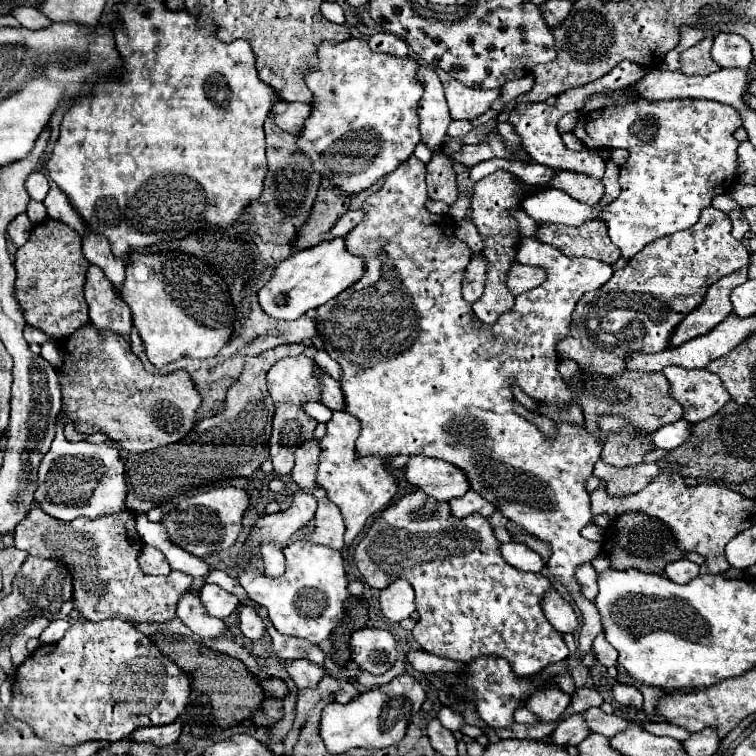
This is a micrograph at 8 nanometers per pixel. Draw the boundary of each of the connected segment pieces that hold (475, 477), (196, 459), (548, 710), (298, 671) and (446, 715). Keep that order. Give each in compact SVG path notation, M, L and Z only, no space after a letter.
M408 157L408 161L388 173L382 187L364 201L366 219L346 235L346 245L350 253L366 259L368 269L358 283L316 309L316 327L326 351L344 369L344 411L352 413L362 423L356 453L360 457L380 455L384 459L396 455L426 455L450 461L468 475L470 487L494 503L504 517L518 523L530 535L546 541L552 551L548 569L566 585L584 617L578 633L578 651L580 657L584 657L592 653L592 641L602 631L602 625L594 603L582 597L580 585L574 579L574 569L594 559L600 551L600 543L584 539L580 531L592 521L590 495L584 489L584 481L592 475L602 445L586 427L568 423L558 423L556 439L546 439L536 425L514 413L512 387L518 385L538 403L572 403L572 393L558 373L556 345L570 333L572 311L578 299L588 291L600 289L610 279L612 267L594 263L594 259L566 257L556 247L540 243L537 238L521 238L516 261L544 267L548 279L538 289L518 295L512 311L500 315L494 325L482 325L474 319L470 303L466 303L460 293L472 249L456 237L450 215L434 215L426 209L428 193L424 177L426 165L416 157Z
M280 345L256 357L246 357L246 367L236 383L228 389L222 413L202 419L184 441L156 451L132 455L124 461L124 477L128 483L128 509L148 513L150 509L180 495L196 495L218 489L232 477L250 477L268 459L270 425L274 417L272 397L266 389L268 369L290 355L304 353L306 345Z
M538 691L526 701L526 709L538 717L540 723L554 723L570 705L570 695L564 691Z
M308 659L290 661L286 665L286 671L288 671L288 675L292 677L292 681L296 683L298 689L316 687L320 683L320 679L326 675L326 671L324 671L322 665L316 665L312 661L308 661Z
M442 707L436 717L440 719L440 723L446 729L452 729L452 731L458 731L458 729L462 729L462 725L466 725L464 723L464 715L458 713L458 711L454 711L454 709L450 709L450 707Z

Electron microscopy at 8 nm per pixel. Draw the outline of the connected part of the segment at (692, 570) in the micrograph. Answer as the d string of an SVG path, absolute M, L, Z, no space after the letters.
M678 559L678 561L672 561L666 565L664 569L664 575L676 583L688 583L692 581L696 575L700 573L700 565L698 563L692 563L688 559Z

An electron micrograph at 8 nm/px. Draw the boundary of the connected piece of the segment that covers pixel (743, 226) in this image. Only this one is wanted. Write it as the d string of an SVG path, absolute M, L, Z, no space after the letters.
M732 211L732 213L730 213L730 221L732 221L733 237L739 241L743 240L745 234L750 231L750 226L743 213L739 211Z

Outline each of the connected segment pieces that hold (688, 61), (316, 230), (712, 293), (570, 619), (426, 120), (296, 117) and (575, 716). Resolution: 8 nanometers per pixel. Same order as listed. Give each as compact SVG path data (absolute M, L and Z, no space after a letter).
M706 37L694 47L680 53L680 71L688 75L710 75L716 73L720 67L712 61L710 49L713 45L713 37Z
M326 177L320 183L312 215L296 237L296 249L310 249L324 241L326 233L336 225L336 221L350 209L354 197L340 197L336 187Z
M744 267L738 273L722 277L718 283L708 287L702 305L686 315L686 319L676 327L676 333L672 335L670 343L674 347L678 347L690 339L710 333L718 323L722 323L732 313L730 291L732 291L732 287L738 287L740 283L744 283L748 279L746 271L748 269Z
M550 591L544 597L544 613L546 619L560 633L574 633L578 629L578 617L568 601L564 601L556 591Z
M422 65L418 71L418 79L426 87L420 99L420 109L418 109L422 143L432 151L440 151L446 139L446 129L452 123L446 99L444 99L444 89L436 71L430 67Z
M288 103L288 109L282 115L276 115L276 125L292 135L300 135L300 129L304 129L308 113L310 113L308 103Z
M572 713L570 717L566 717L558 723L554 733L550 735L550 741L566 747L566 745L578 745L588 735L592 735L592 731L588 731L588 727L586 727L584 713Z

